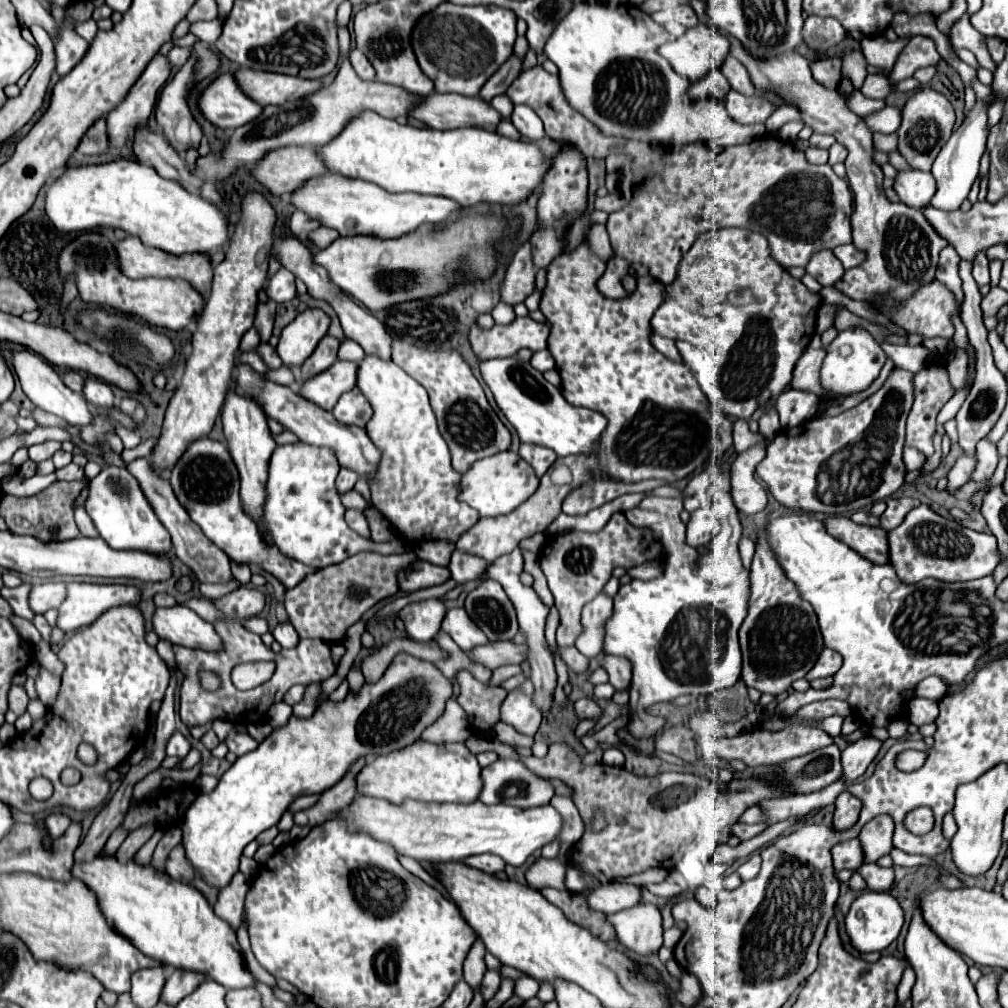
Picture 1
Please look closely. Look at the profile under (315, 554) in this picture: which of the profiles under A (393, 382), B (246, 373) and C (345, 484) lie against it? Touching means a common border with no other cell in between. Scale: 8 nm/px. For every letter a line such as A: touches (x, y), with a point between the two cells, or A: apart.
A: touches (404, 541)
B: touches (326, 449)
C: touches (334, 483)

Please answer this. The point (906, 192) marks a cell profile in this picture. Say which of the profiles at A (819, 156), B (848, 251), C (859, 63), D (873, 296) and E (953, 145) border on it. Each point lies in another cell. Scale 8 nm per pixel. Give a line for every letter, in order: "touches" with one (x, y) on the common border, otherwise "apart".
A: apart
B: apart
C: apart
D: touches (909, 205)
E: touches (935, 184)

